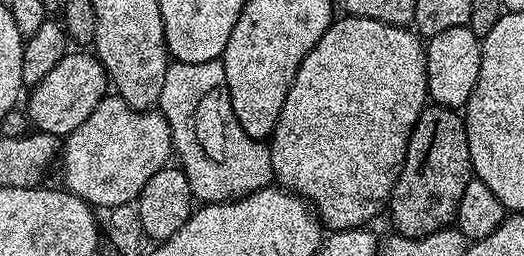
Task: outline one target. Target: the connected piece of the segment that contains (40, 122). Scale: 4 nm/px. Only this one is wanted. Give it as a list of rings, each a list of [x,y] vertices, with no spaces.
[[[69,52],[64,55],[50,72],[46,72],[37,86],[31,87],[32,99],[26,107],[27,117],[31,125],[41,134],[54,134],[57,136],[67,136],[98,108],[98,104],[109,93],[110,83],[108,73],[105,72],[100,59],[88,52]]]

